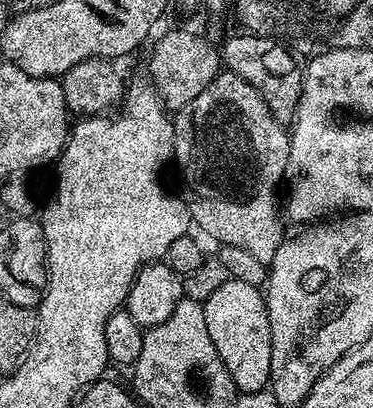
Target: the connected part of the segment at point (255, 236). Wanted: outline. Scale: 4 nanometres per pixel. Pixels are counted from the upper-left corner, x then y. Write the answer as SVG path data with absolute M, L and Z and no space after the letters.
M219 72L215 80L191 100L191 104L176 111L172 161L175 166L177 162L177 174L181 177L179 194L185 200L192 225L210 234L217 244L243 248L243 252L251 252L255 260L269 263L287 234L287 230L281 227L283 214L279 209L277 181L286 177L289 168L289 130L277 121L259 92L255 92L247 80Z

